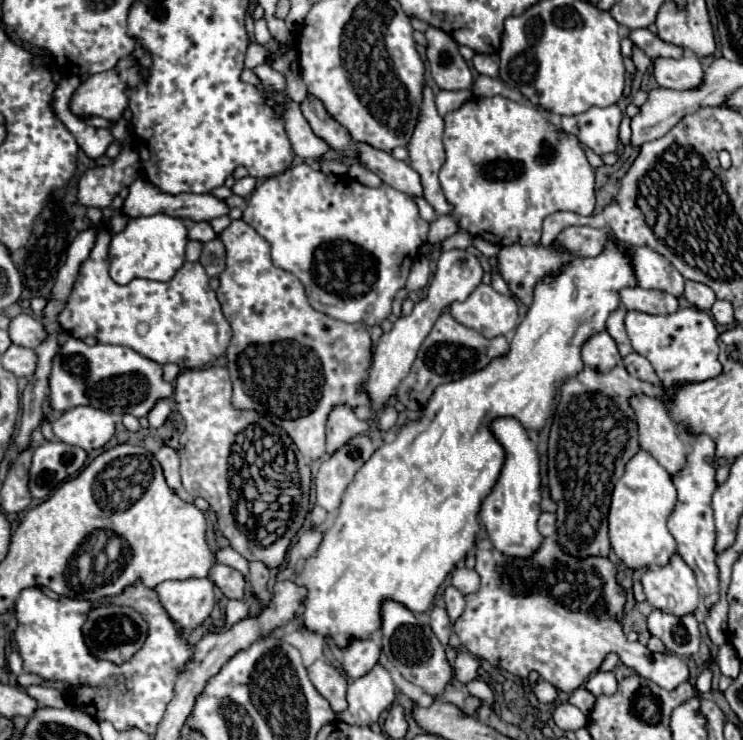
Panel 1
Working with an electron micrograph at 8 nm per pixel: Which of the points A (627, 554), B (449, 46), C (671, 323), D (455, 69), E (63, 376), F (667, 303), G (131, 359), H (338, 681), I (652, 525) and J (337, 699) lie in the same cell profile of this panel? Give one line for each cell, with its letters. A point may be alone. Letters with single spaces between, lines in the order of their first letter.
A I
B D
C
E G
F
H J

